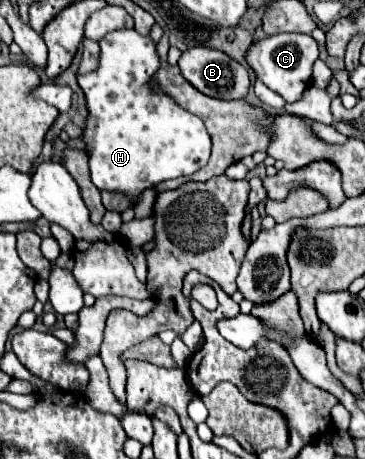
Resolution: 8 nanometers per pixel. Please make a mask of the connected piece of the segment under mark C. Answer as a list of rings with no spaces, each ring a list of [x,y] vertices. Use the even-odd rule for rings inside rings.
[[[276,34],[260,42],[254,42],[246,54],[248,64],[256,76],[274,92],[278,92],[286,104],[302,100],[306,88],[310,86],[312,64],[318,58],[318,46],[310,34]]]

